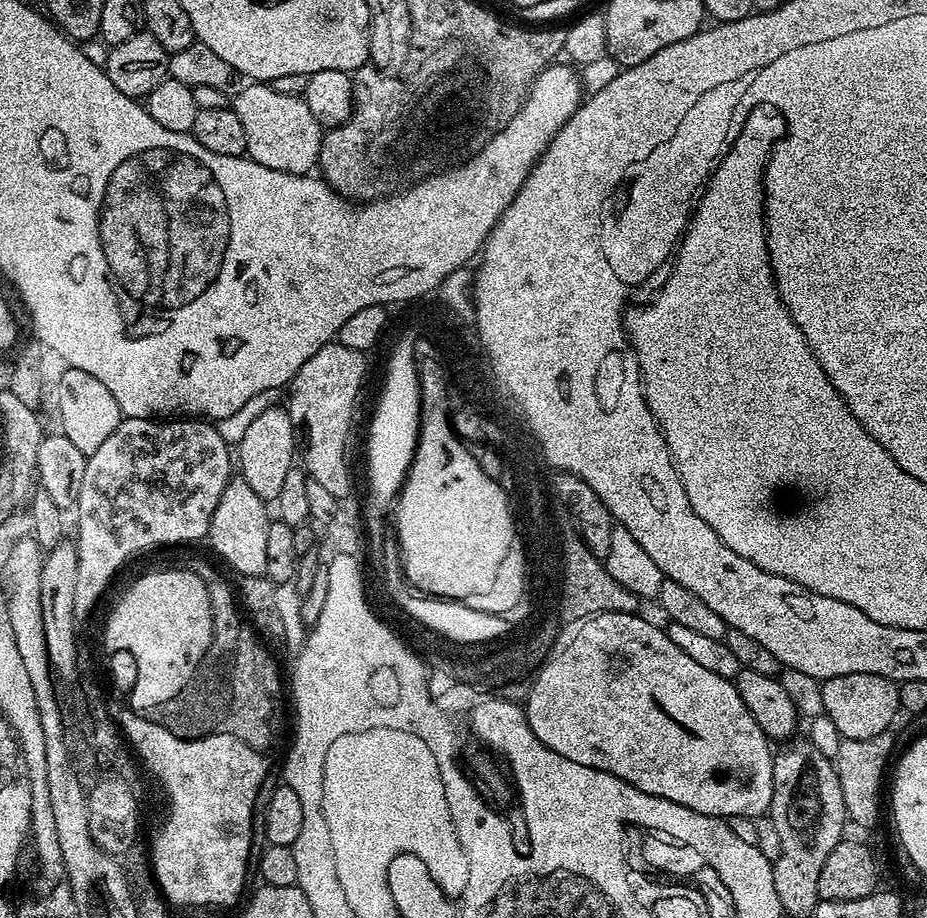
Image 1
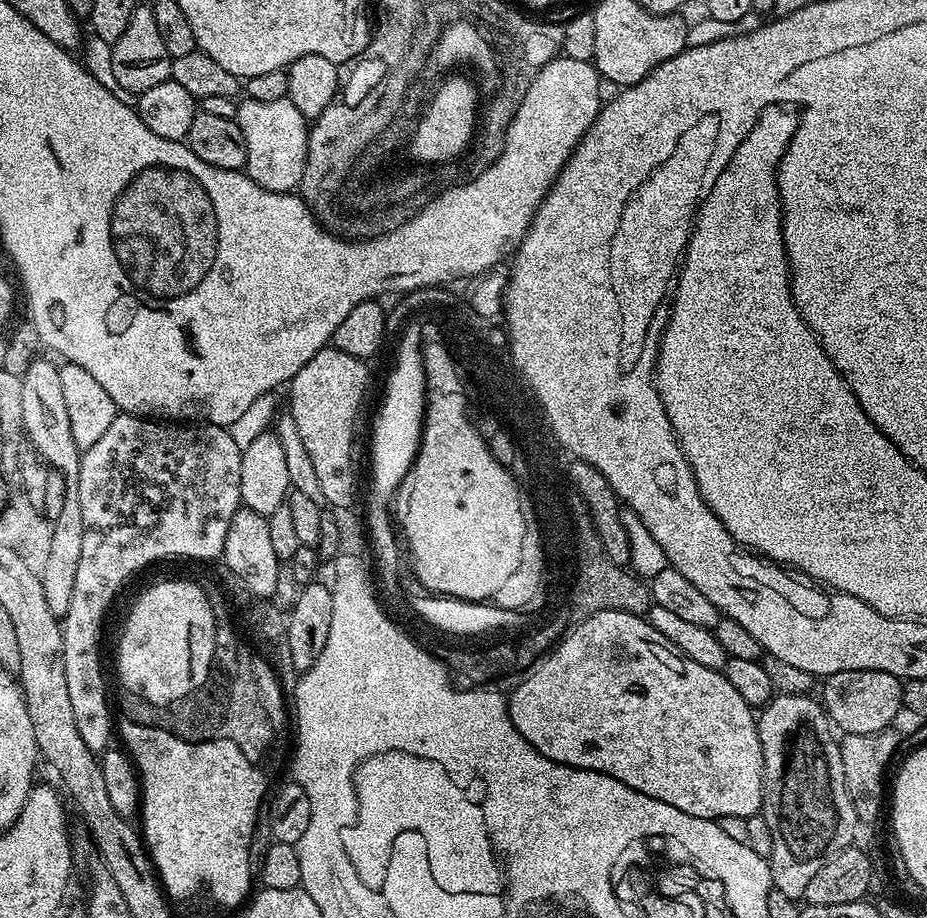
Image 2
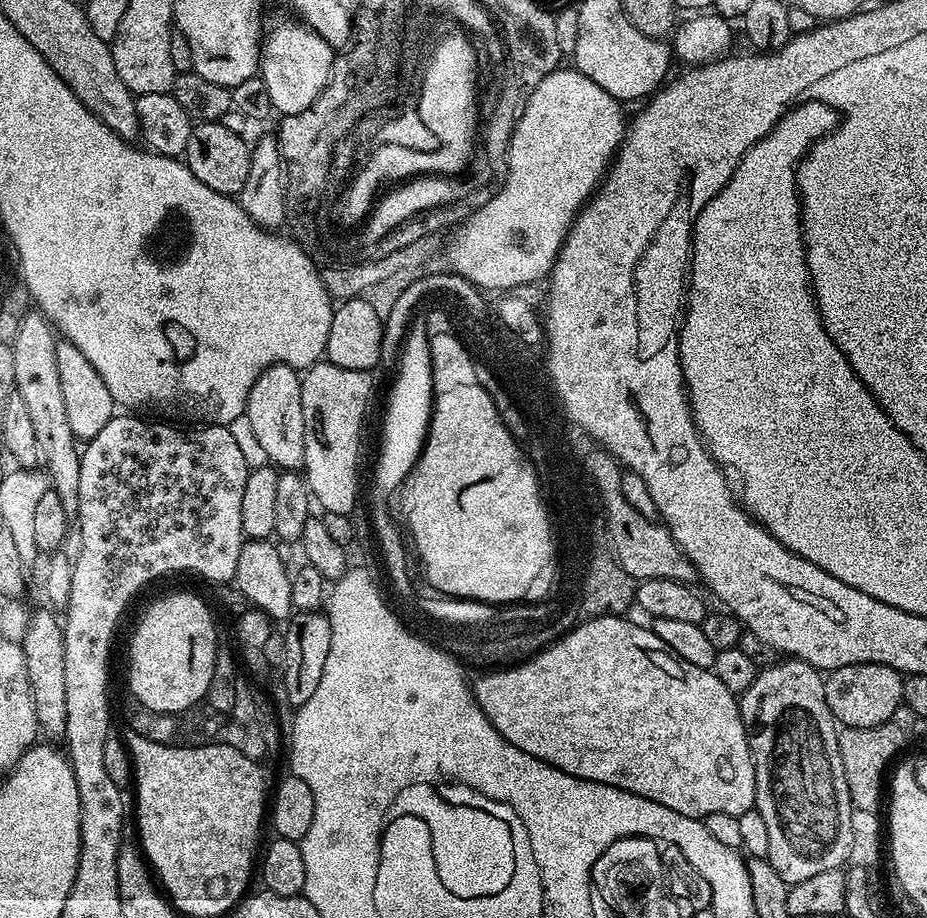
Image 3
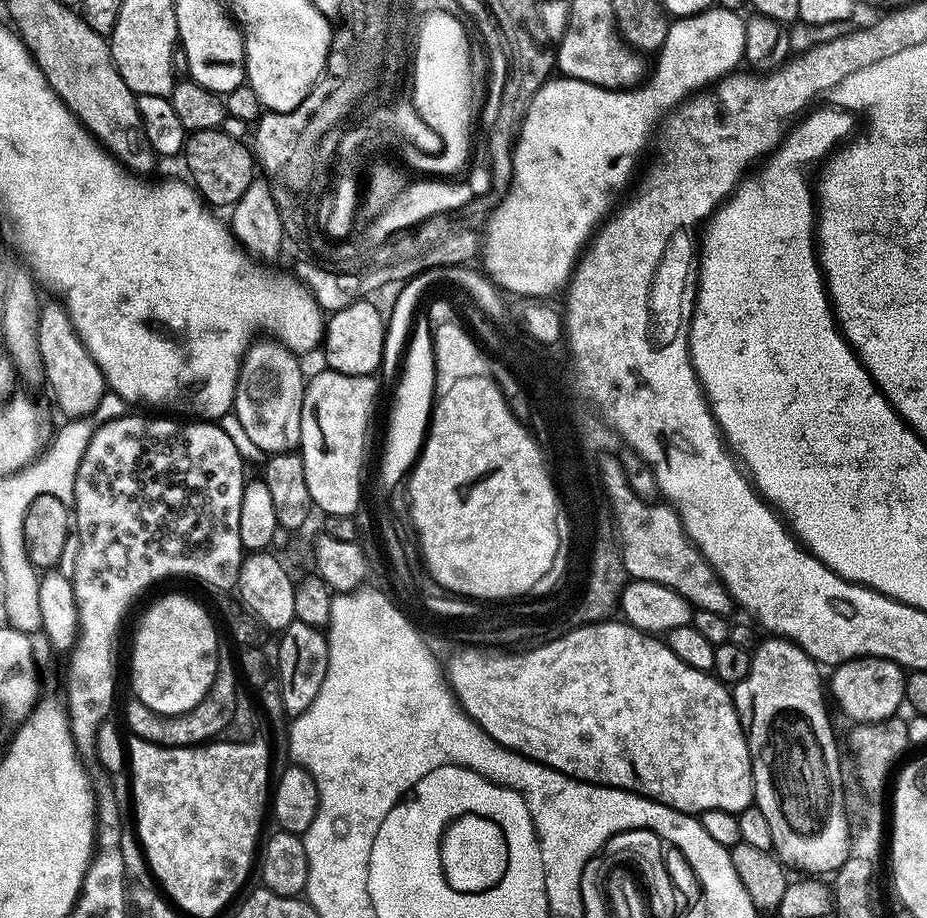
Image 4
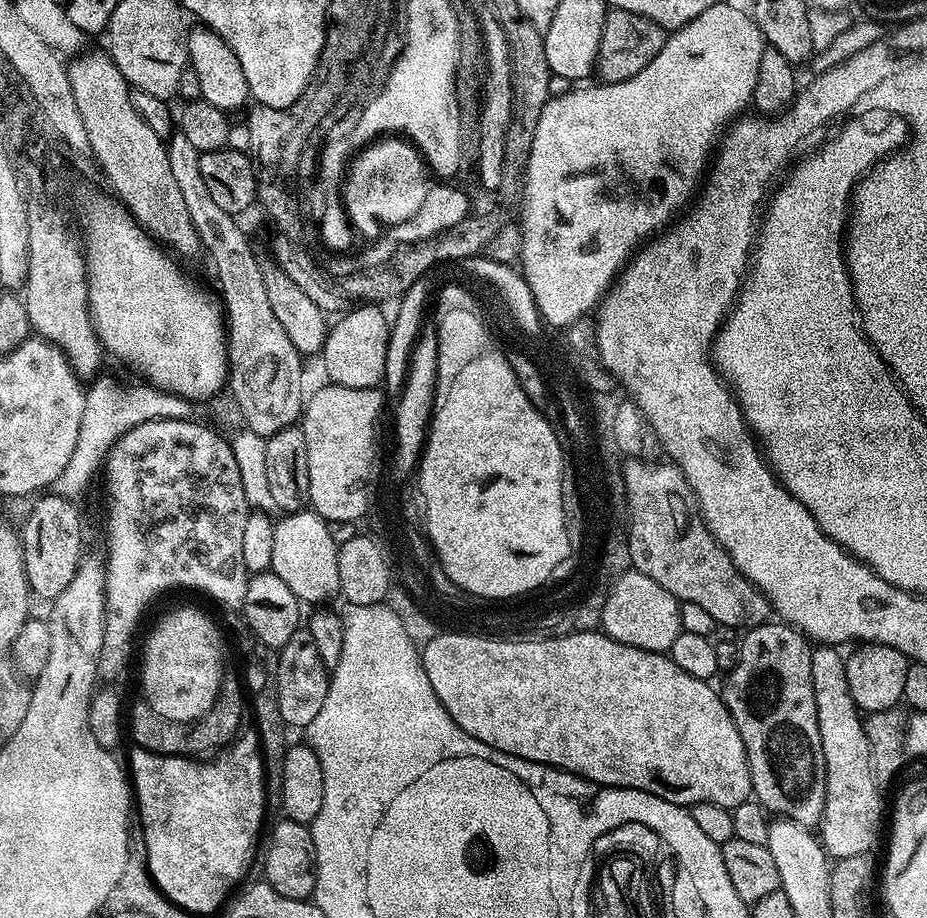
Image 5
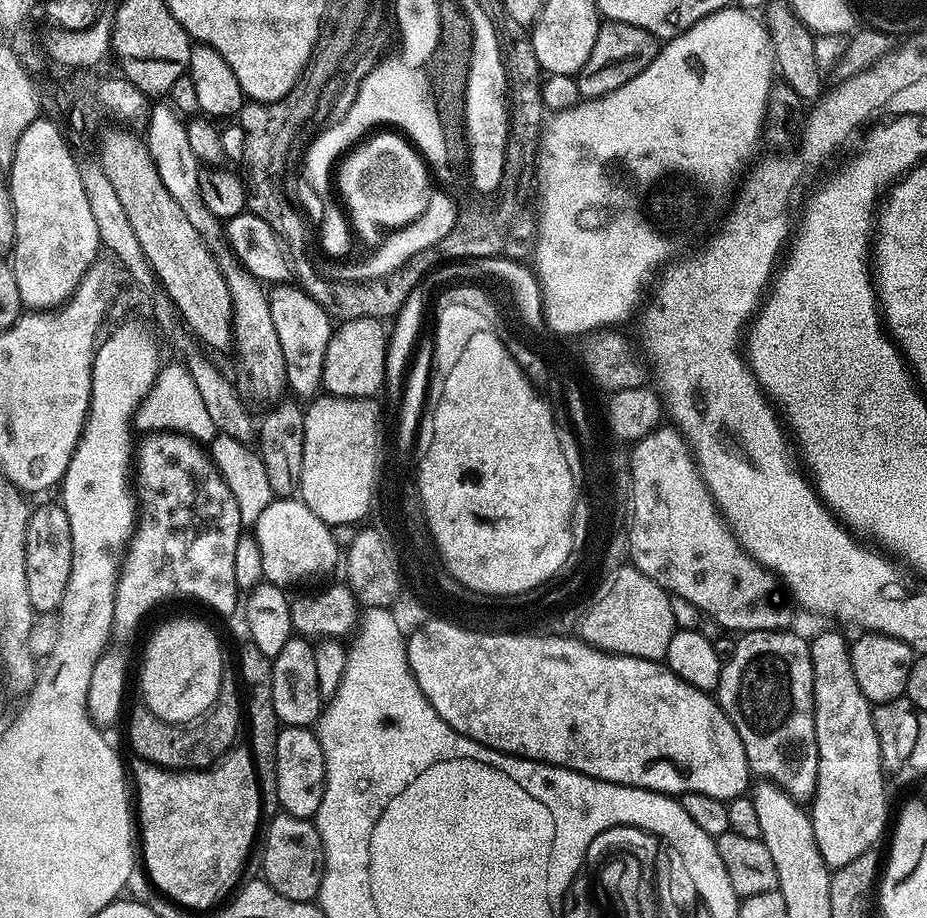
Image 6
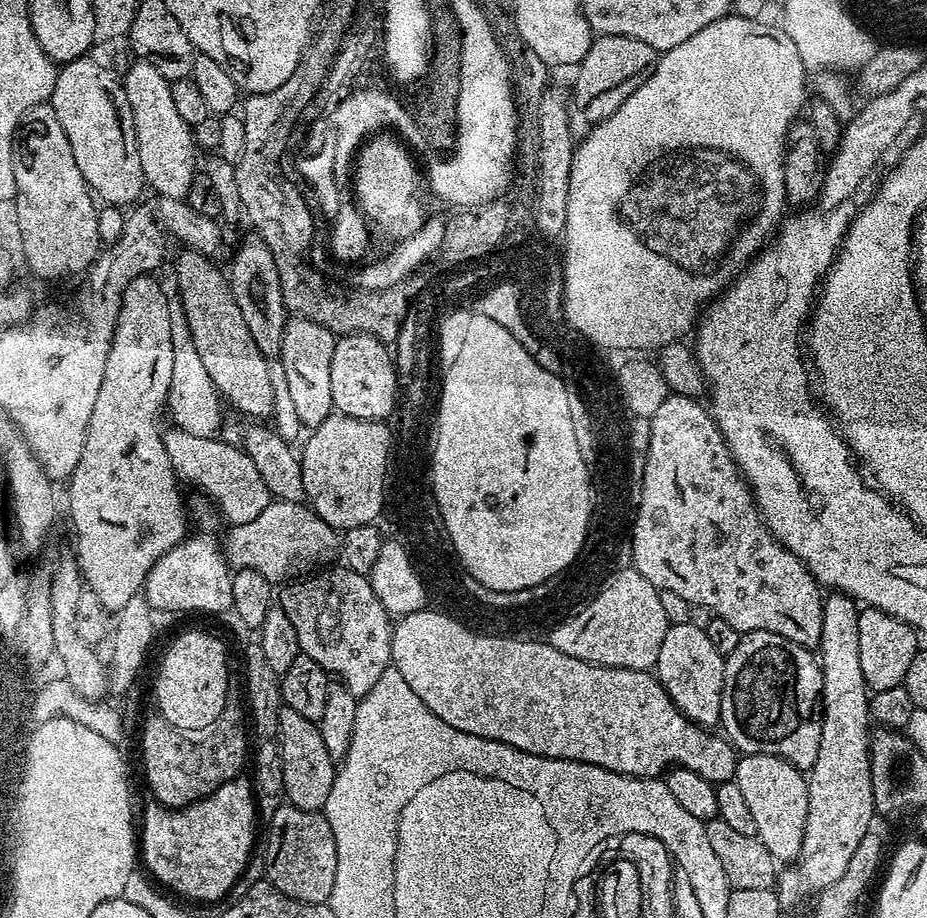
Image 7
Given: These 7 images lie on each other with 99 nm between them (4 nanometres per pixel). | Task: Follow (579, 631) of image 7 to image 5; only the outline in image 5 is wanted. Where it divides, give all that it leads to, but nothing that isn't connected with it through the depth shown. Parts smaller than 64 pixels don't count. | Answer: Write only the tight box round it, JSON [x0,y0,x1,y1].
[598,570,682,653]

